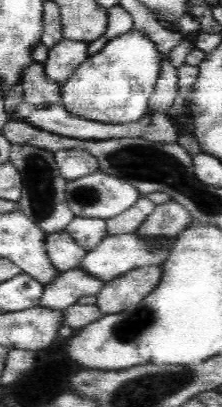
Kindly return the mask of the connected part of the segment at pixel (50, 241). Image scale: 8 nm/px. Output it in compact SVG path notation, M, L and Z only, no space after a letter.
M67 231L46 233L44 249L56 271L67 271L79 266L88 250L81 247Z

